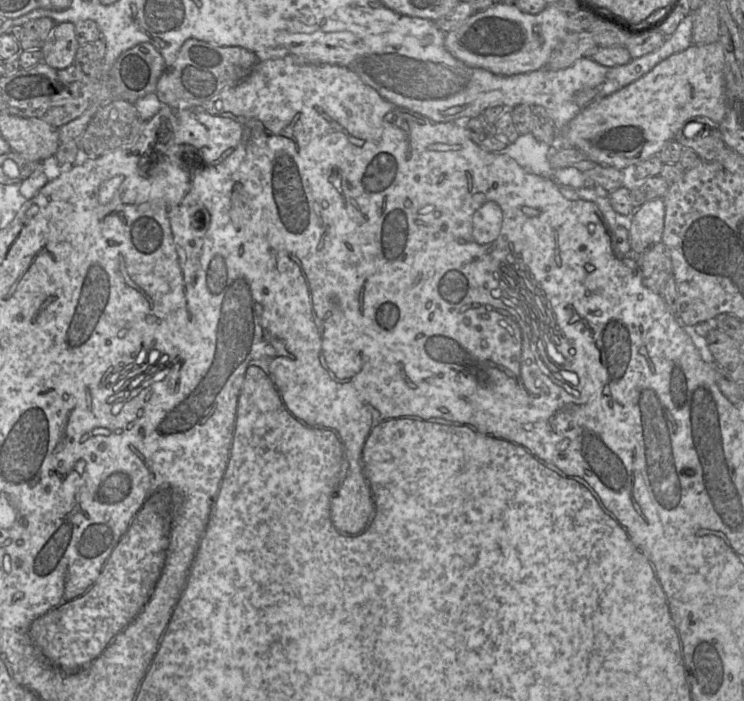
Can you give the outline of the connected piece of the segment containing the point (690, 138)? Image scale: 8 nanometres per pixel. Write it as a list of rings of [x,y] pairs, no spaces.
[[[691,118],[678,130],[674,140],[684,148],[691,148],[701,161],[713,161],[720,157],[725,148],[728,148],[722,135],[709,119]]]

